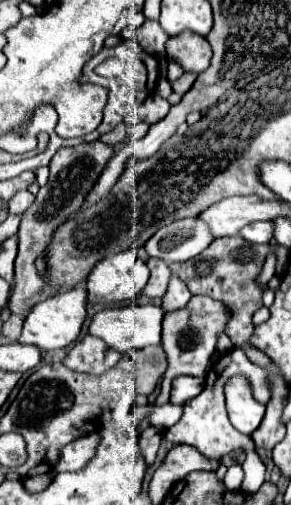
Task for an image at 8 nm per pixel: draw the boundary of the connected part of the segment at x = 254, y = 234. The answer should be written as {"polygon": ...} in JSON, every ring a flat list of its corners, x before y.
{"polygon":[[257,221,245,225,239,235,249,243,269,243,273,237,273,223,271,221]]}

